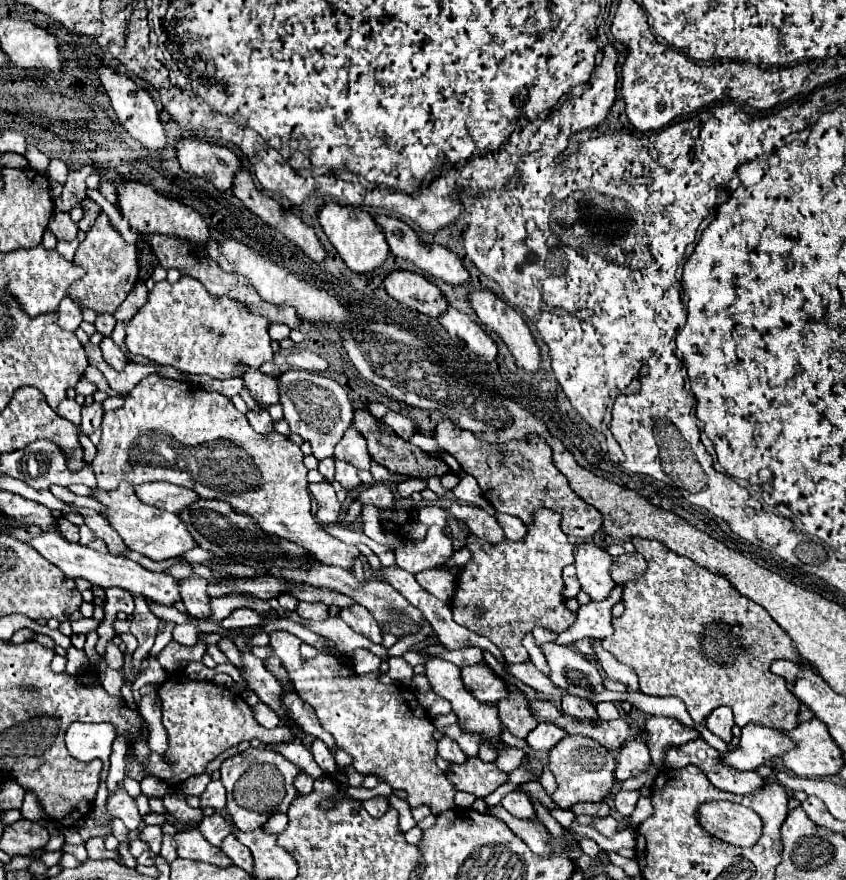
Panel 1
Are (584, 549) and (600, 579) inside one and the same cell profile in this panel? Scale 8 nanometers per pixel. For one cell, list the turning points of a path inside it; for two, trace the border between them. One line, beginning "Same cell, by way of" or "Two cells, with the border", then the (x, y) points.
Same cell, by way of (590, 563)

